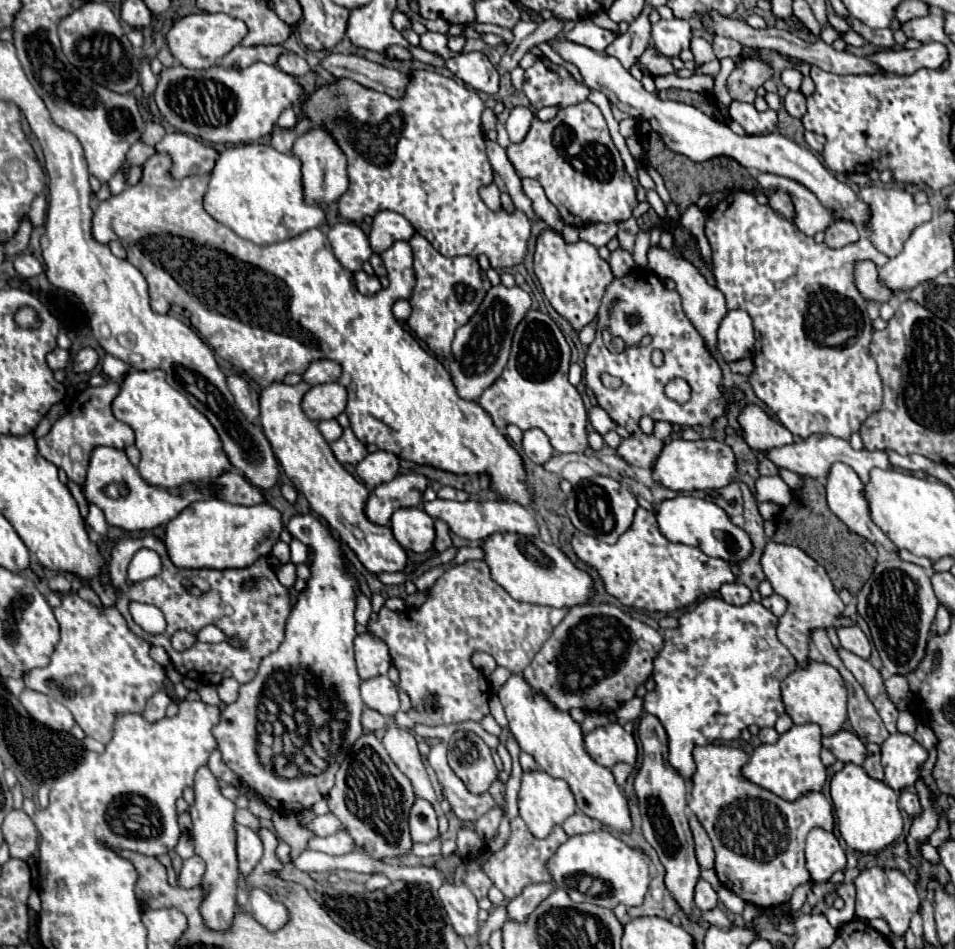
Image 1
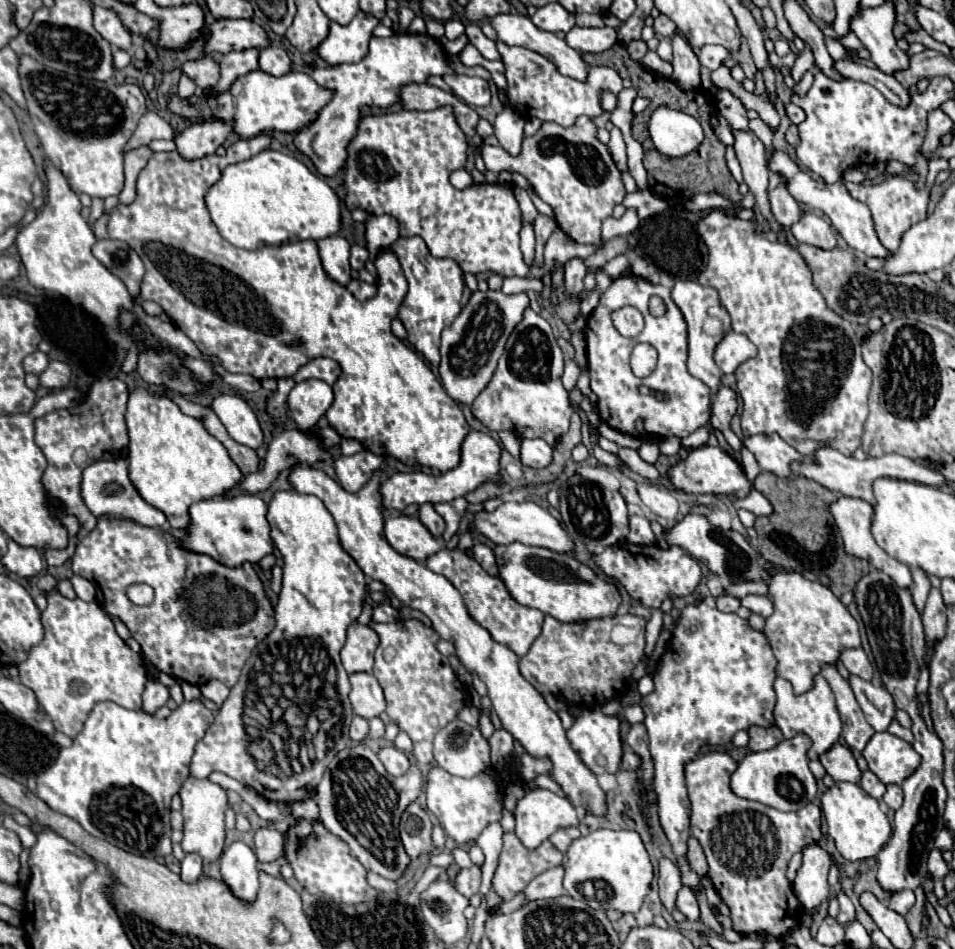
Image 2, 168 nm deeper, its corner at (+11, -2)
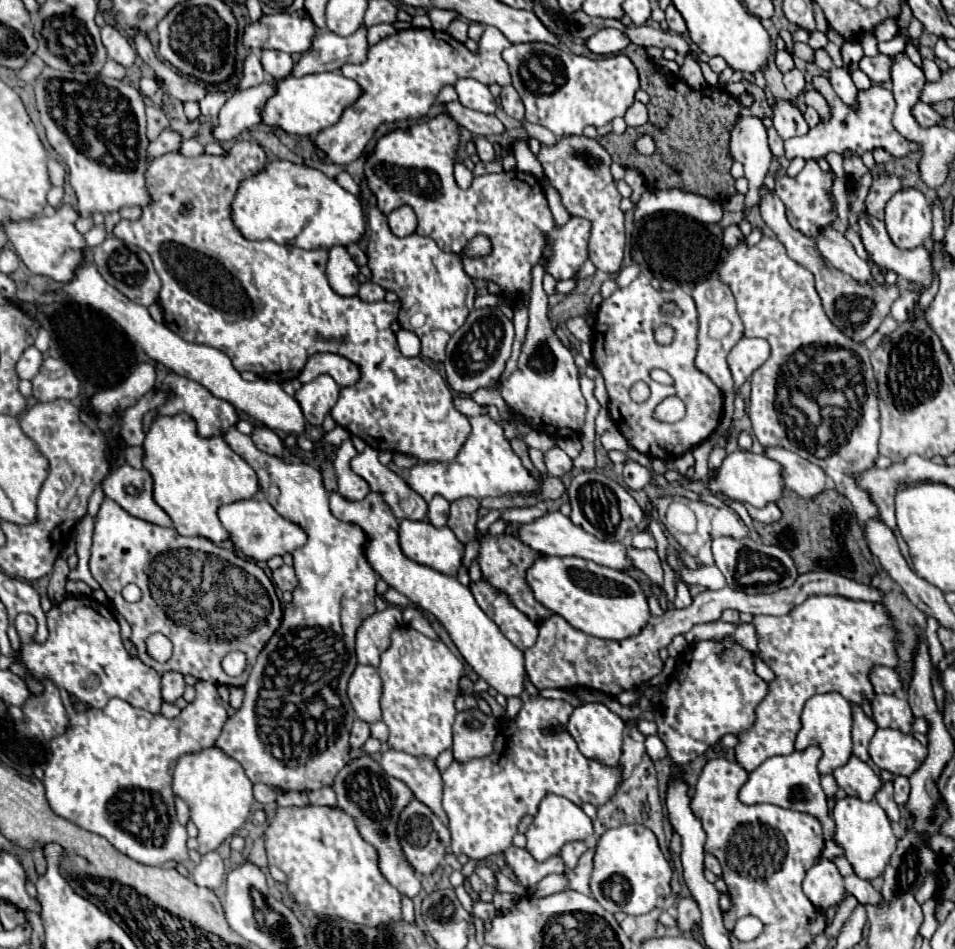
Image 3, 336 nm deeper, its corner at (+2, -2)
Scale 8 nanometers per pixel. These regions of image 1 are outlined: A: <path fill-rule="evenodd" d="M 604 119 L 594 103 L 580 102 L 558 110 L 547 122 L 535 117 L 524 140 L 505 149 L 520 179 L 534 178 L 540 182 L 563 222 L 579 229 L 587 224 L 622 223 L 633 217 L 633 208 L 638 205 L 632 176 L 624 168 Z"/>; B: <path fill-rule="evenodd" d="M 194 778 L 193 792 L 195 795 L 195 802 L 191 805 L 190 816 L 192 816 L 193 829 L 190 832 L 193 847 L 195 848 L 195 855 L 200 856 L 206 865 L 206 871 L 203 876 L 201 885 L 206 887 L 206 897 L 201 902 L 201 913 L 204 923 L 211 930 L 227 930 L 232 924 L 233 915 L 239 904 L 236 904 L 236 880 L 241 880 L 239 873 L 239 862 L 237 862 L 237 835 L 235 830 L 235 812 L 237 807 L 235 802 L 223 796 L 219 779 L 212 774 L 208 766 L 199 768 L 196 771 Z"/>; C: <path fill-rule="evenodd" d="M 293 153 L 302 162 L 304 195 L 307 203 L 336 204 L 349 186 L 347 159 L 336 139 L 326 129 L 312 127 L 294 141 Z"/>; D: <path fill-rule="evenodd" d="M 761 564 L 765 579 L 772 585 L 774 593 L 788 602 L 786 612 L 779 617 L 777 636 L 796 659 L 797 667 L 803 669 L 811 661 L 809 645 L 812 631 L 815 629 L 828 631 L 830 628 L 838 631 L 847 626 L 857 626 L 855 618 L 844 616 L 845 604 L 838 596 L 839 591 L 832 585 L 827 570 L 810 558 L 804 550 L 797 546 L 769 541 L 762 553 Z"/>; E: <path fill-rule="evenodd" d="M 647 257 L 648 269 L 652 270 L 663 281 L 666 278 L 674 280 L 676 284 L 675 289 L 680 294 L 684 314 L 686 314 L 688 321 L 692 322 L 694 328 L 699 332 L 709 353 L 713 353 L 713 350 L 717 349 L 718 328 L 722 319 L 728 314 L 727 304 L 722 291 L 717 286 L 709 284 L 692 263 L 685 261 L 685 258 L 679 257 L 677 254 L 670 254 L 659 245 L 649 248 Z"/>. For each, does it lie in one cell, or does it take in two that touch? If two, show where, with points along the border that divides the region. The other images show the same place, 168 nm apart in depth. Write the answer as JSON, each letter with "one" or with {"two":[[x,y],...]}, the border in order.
{"A":"one","B":"one","C":"one","D":"one","E":"one"}

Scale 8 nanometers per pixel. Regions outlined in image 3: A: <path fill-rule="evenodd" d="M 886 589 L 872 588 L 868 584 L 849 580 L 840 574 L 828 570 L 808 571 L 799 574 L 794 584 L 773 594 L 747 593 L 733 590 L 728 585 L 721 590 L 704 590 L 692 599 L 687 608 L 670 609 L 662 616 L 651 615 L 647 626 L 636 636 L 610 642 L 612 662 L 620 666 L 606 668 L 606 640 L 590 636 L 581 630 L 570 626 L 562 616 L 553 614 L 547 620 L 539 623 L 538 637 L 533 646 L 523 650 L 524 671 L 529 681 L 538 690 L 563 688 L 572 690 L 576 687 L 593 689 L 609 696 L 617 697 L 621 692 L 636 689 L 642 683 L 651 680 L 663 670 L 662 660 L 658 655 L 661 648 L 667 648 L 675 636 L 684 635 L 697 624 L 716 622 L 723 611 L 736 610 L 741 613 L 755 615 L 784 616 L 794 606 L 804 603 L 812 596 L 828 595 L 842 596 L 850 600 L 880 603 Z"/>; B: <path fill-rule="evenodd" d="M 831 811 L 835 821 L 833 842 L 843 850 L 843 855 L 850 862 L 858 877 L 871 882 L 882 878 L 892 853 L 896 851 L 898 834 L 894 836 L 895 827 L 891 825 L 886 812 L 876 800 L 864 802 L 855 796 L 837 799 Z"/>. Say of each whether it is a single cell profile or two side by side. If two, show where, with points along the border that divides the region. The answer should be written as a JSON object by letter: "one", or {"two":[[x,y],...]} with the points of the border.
{"A":"one","B":"one"}

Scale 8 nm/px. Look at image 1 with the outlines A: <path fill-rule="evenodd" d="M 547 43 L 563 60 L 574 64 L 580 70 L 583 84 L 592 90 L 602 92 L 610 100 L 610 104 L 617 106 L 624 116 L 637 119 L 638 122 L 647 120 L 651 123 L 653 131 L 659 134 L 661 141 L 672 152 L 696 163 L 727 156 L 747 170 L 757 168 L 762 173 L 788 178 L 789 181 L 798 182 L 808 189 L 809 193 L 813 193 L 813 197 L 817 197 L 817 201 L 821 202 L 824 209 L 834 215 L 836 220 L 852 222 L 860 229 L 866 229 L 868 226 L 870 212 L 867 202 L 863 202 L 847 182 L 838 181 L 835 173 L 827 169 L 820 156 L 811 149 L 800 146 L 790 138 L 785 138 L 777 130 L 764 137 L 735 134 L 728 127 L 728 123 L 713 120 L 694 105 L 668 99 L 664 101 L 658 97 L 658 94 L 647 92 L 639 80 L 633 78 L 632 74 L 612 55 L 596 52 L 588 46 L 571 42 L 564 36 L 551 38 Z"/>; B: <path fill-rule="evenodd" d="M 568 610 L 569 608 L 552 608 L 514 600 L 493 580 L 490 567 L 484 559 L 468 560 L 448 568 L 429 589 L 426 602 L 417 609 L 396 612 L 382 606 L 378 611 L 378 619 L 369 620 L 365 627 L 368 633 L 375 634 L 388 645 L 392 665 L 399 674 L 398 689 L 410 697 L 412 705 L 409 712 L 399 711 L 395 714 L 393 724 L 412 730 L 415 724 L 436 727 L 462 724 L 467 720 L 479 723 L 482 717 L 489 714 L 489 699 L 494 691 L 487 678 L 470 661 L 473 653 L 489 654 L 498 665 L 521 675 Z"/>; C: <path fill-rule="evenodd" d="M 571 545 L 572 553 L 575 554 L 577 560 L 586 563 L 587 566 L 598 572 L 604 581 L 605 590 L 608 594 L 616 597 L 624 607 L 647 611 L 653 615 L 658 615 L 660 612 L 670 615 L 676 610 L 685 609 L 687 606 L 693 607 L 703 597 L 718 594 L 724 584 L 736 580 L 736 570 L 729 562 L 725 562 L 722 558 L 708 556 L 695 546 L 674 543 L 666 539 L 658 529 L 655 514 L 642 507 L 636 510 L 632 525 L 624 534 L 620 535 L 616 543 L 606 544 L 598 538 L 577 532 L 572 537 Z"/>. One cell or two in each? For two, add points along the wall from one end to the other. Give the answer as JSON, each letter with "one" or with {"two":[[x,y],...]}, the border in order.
{"A":"one","B":"one","C":"one"}

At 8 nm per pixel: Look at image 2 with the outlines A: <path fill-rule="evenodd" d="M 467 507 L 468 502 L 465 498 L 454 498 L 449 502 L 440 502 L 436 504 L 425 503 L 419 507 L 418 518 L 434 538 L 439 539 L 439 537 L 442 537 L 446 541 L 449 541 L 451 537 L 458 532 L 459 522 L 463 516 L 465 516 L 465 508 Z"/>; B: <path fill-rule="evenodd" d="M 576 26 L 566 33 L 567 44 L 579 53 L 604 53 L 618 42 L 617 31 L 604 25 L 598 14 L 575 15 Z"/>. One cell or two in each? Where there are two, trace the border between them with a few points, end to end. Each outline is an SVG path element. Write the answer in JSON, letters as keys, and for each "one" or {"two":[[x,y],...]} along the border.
{"A":{"two":[[432,504],[432,508],[445,522],[442,536]]},"B":{"two":[[576,26],[590,26],[604,26]]}}

